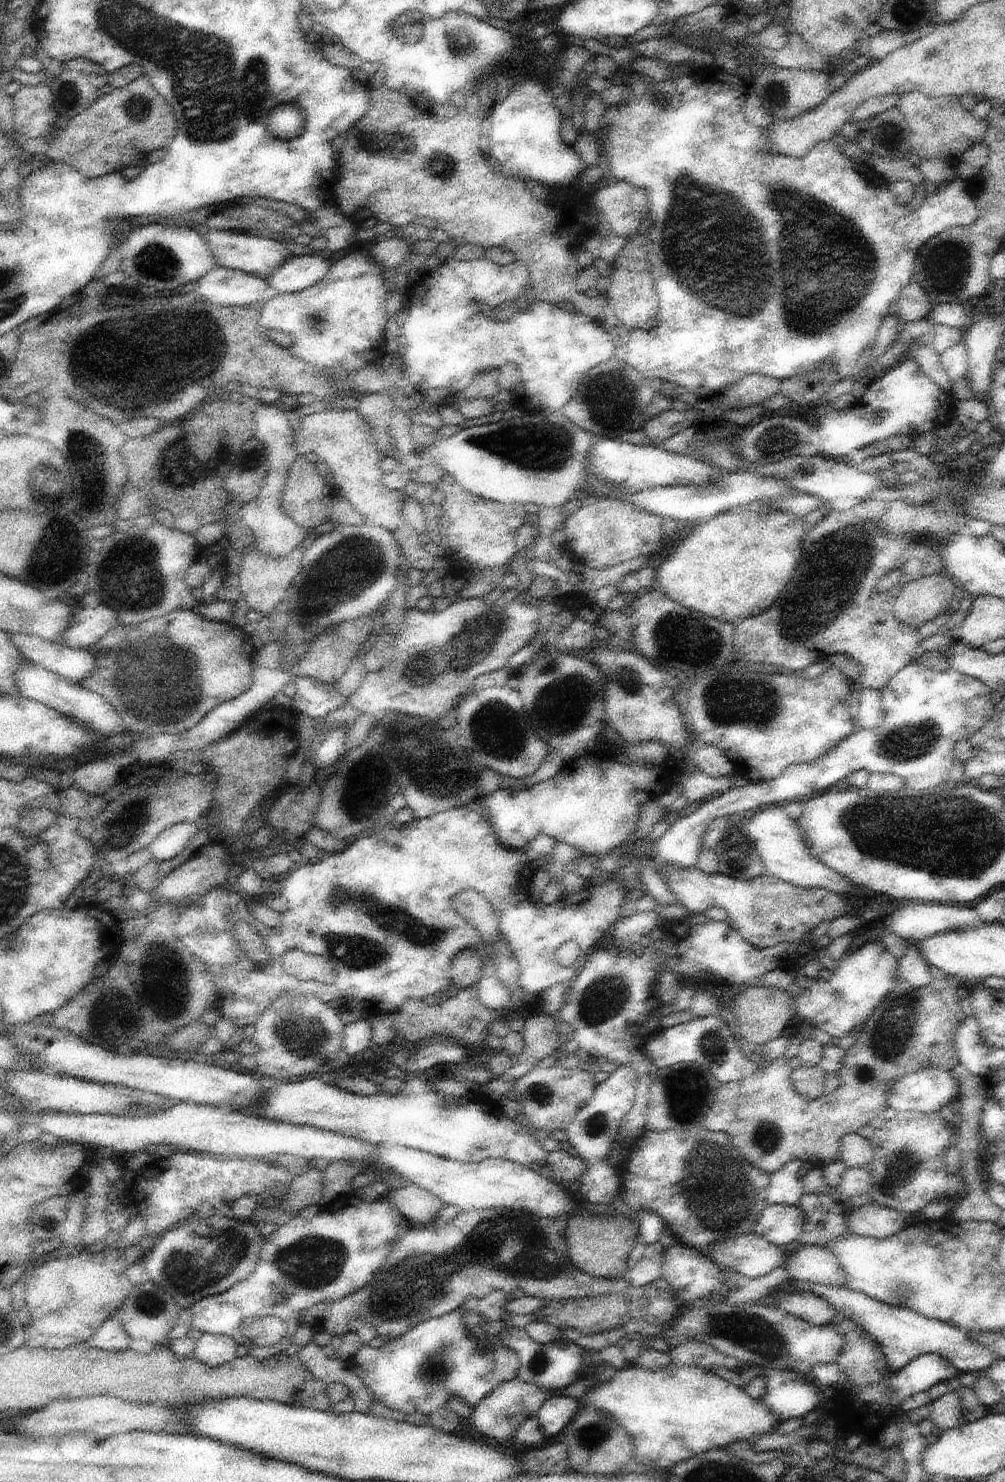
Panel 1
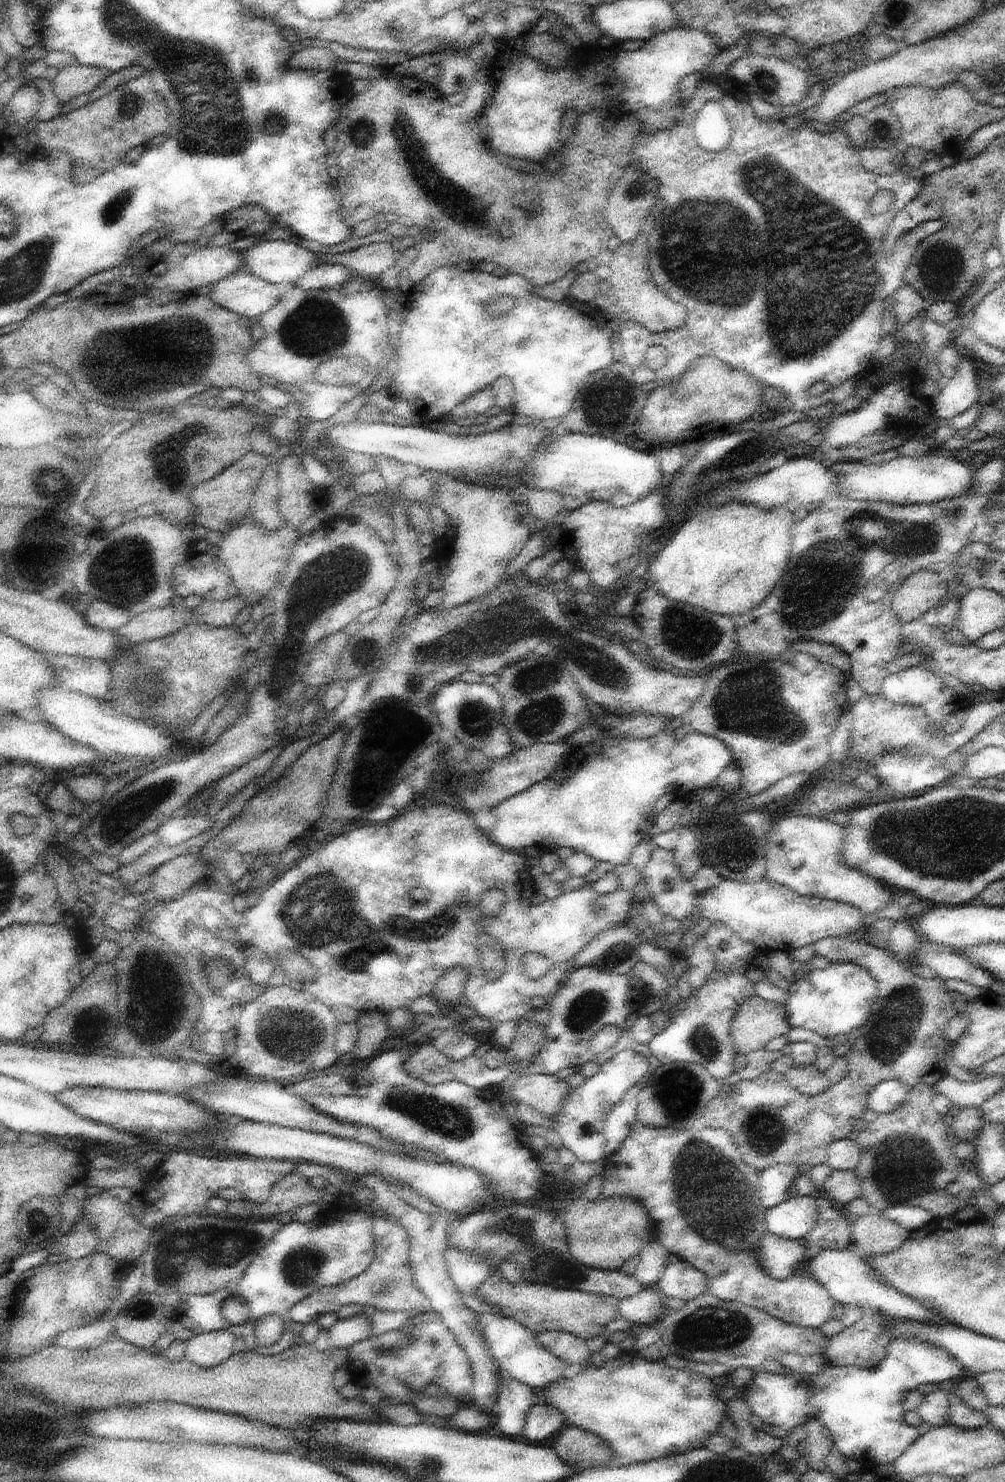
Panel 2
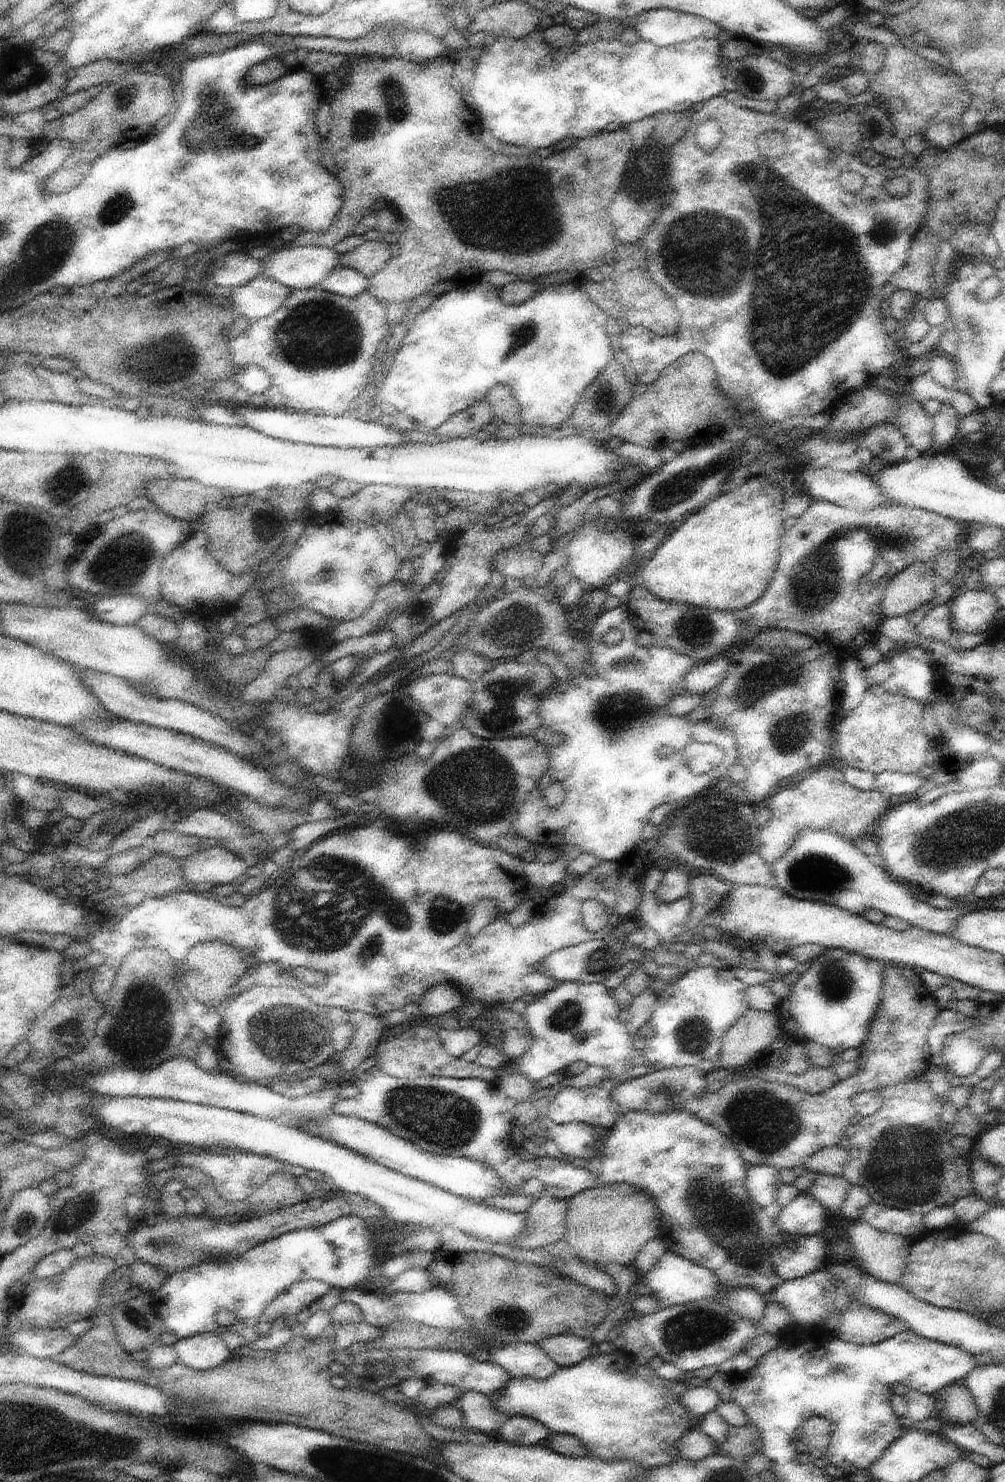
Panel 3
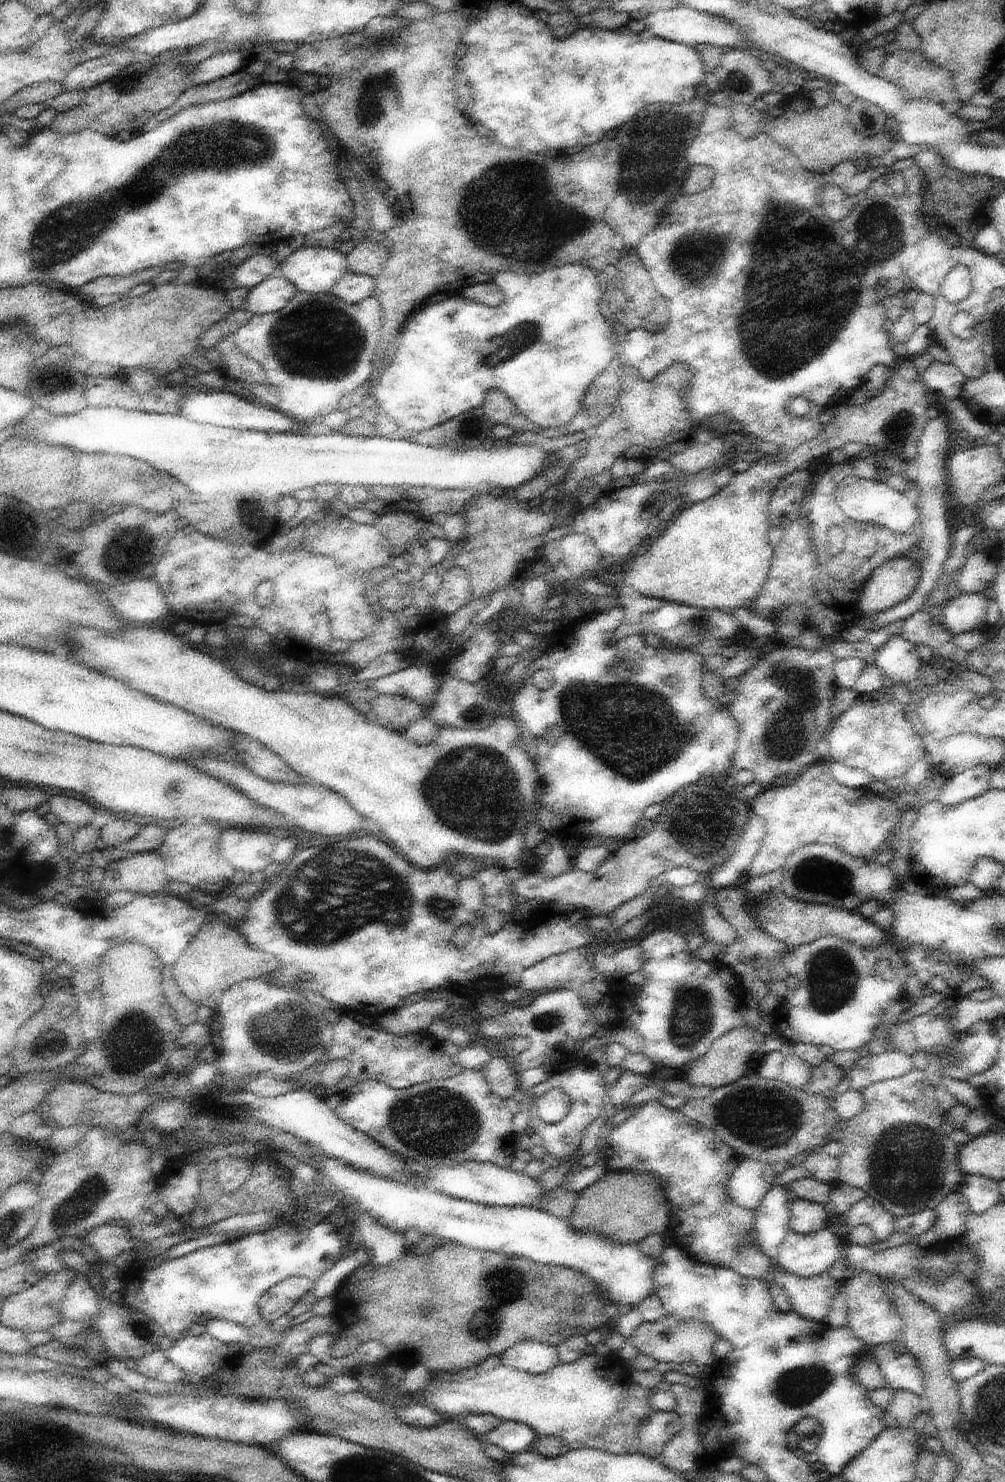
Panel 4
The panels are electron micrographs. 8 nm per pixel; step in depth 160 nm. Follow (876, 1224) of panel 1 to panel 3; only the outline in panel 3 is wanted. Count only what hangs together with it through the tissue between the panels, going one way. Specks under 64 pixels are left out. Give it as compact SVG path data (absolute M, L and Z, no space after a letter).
M864 1220L856 1221L849 1233L847 1241L868 1274L903 1286L901 1280L911 1247L905 1236L878 1230Z

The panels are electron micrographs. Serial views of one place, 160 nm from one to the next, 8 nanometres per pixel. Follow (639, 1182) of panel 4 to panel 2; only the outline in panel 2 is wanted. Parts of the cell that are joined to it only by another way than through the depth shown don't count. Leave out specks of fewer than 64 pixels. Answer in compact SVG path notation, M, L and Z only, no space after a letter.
M585 1195L564 1202L562 1221L566 1227L570 1252L578 1262L587 1267L609 1271L620 1269L626 1260L632 1258L635 1254L639 1254L643 1246L648 1244L650 1233L654 1231L651 1226L650 1215L642 1203L630 1197L613 1196L606 1199L601 1195L598 1200L590 1201L584 1198Z

